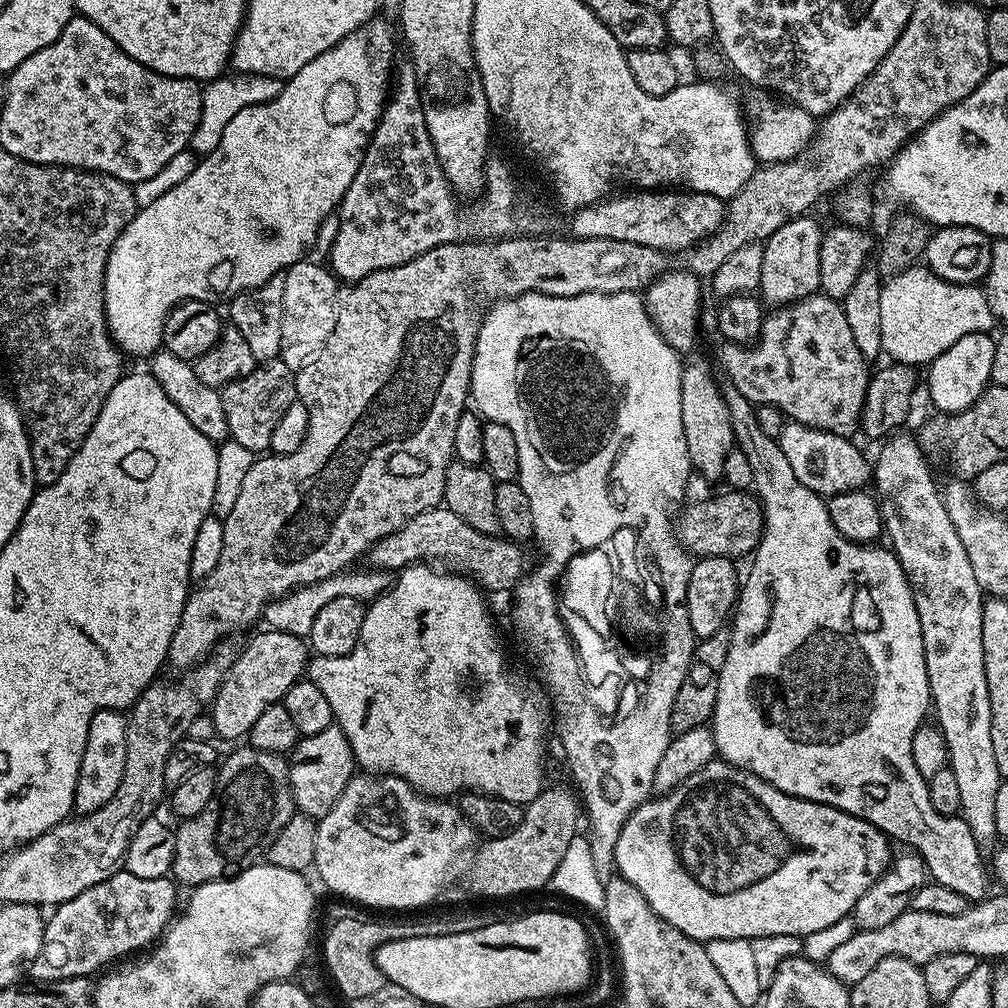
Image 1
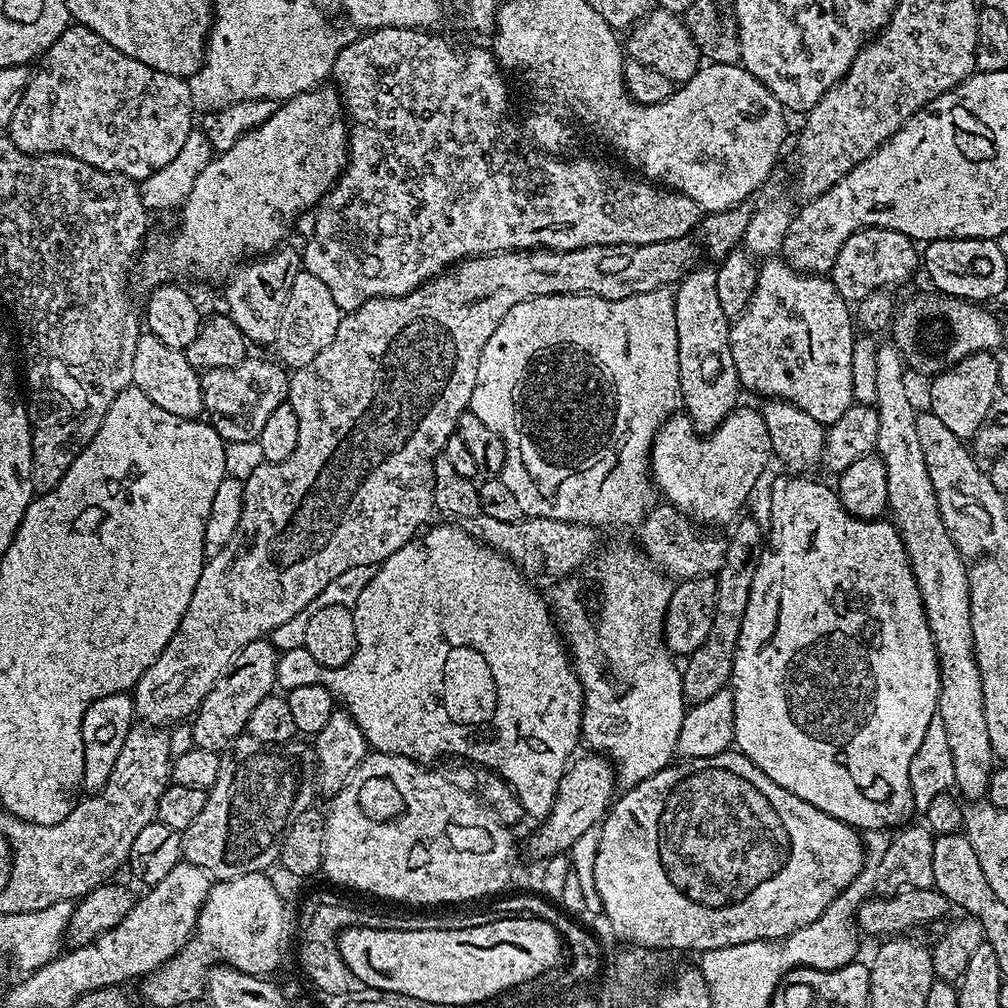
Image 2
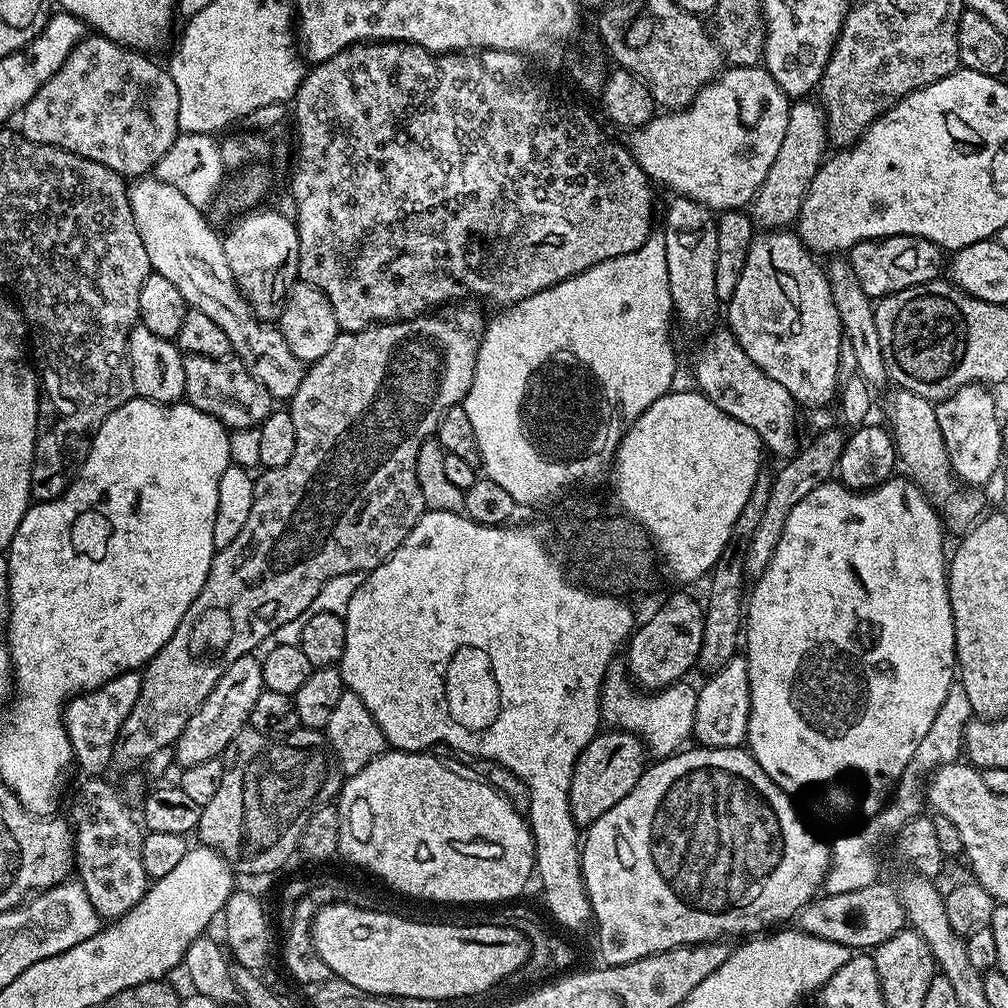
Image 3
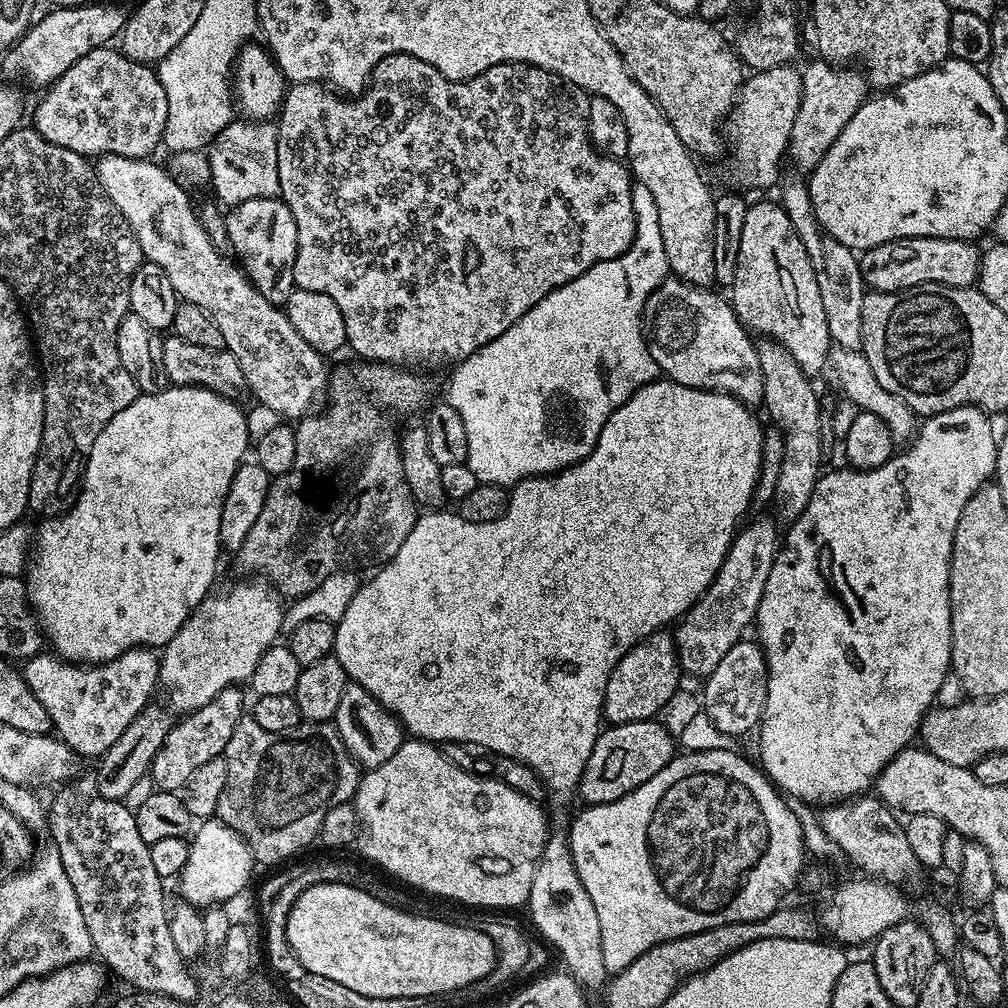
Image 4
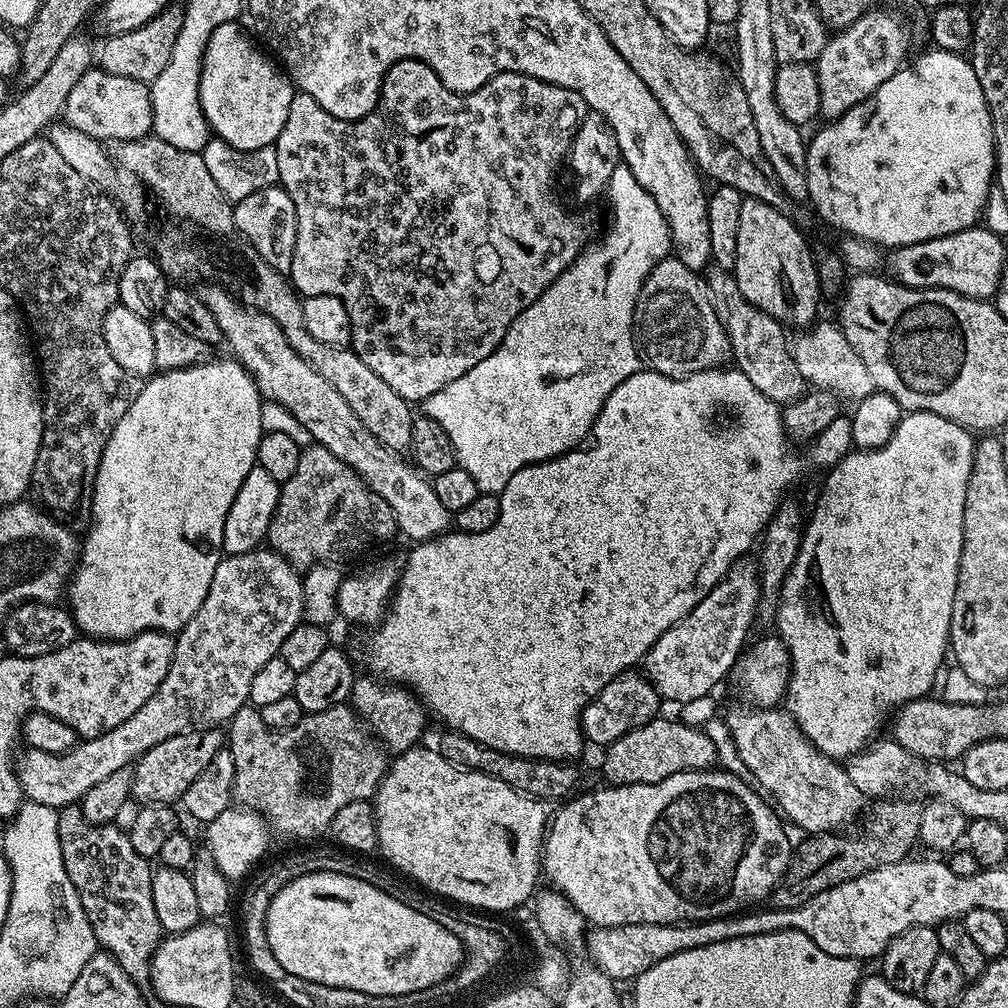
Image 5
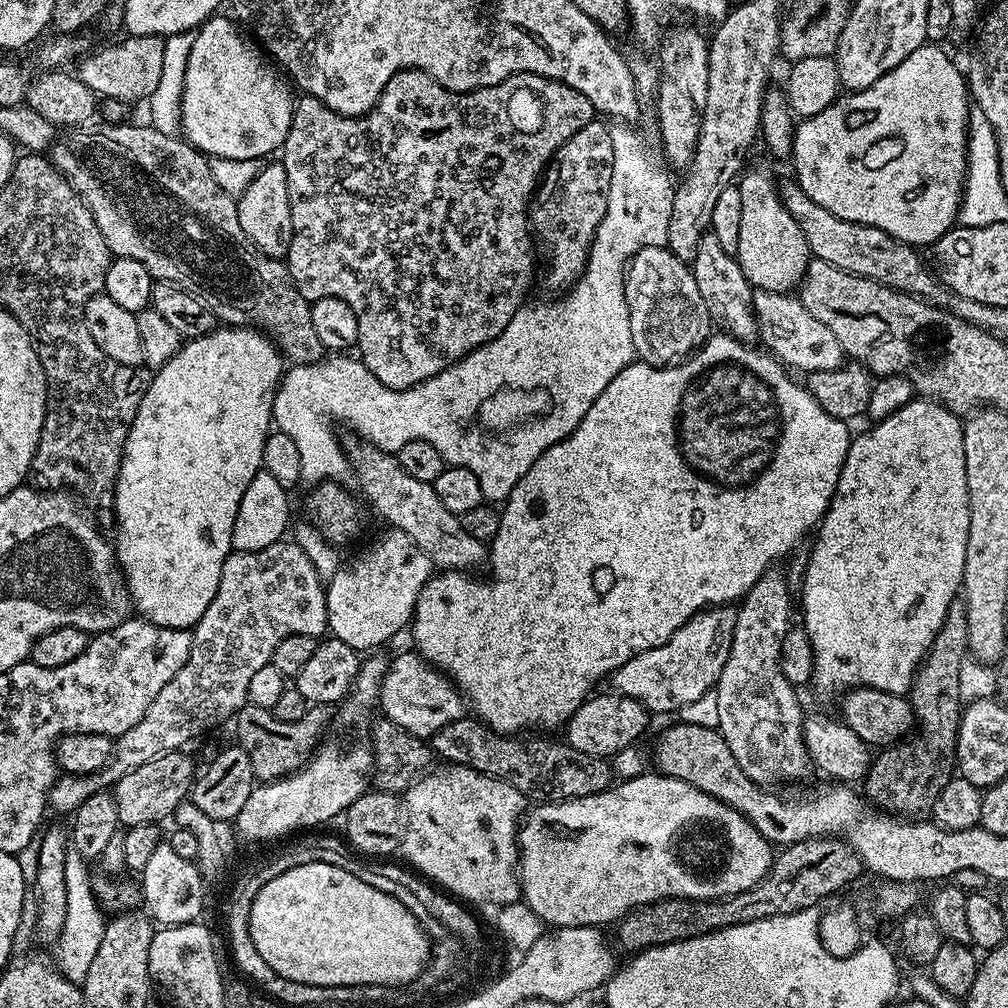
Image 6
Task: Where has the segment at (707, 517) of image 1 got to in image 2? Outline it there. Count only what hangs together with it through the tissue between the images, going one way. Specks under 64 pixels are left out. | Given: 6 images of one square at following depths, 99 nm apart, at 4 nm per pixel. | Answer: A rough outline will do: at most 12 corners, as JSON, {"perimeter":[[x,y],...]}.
{"perimeter":[[667,502],[639,547],[673,581],[719,572],[725,541]]}

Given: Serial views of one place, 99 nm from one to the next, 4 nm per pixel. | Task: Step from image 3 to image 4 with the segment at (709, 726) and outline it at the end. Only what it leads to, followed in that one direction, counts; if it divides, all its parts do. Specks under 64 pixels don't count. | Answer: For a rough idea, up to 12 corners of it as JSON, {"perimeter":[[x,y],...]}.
{"perimeter":[[741,638],[703,681],[702,712],[724,736],[764,719],[768,663]]}

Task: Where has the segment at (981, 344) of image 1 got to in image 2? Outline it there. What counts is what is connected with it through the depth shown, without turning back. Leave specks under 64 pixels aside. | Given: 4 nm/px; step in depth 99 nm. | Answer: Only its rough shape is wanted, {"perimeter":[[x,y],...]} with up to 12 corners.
{"perimeter":[[974,352],[933,375],[930,410],[962,441],[1000,388],[999,359]]}

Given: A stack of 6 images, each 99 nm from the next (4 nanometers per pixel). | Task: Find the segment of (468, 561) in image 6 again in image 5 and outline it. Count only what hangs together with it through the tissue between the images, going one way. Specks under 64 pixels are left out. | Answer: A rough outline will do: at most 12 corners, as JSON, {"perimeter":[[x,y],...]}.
{"perimeter":[[199,289],[261,397],[349,464],[412,542],[449,527],[431,483],[358,422],[272,318]]}

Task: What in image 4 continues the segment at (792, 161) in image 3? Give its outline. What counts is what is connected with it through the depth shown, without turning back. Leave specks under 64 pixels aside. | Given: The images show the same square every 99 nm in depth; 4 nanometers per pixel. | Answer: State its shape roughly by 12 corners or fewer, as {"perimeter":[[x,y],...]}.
{"perimeter":[[816,58],[787,153],[808,174],[870,96],[867,75]]}

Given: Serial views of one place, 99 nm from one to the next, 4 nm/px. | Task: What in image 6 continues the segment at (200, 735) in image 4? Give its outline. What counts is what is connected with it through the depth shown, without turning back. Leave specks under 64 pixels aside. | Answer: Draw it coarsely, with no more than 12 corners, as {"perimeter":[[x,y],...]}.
{"perimeter":[[187,751],[162,754],[114,785],[125,829],[159,825],[194,783]]}

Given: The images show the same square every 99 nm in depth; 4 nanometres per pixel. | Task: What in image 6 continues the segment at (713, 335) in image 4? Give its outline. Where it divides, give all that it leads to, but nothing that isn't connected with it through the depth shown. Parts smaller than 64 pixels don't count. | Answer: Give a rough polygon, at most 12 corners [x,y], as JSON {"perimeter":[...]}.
{"perimeter":[[668,247],[624,273],[636,356],[672,366],[714,332],[691,267]]}

